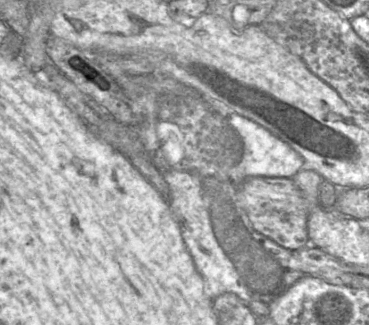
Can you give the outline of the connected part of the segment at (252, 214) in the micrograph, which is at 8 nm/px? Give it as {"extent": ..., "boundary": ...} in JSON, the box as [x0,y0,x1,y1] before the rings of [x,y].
{"extent":[238,177,313,250],"boundary":[[[252,177],[238,189],[238,201],[247,213],[253,228],[289,250],[309,245],[308,219],[313,206],[292,178]]]}

